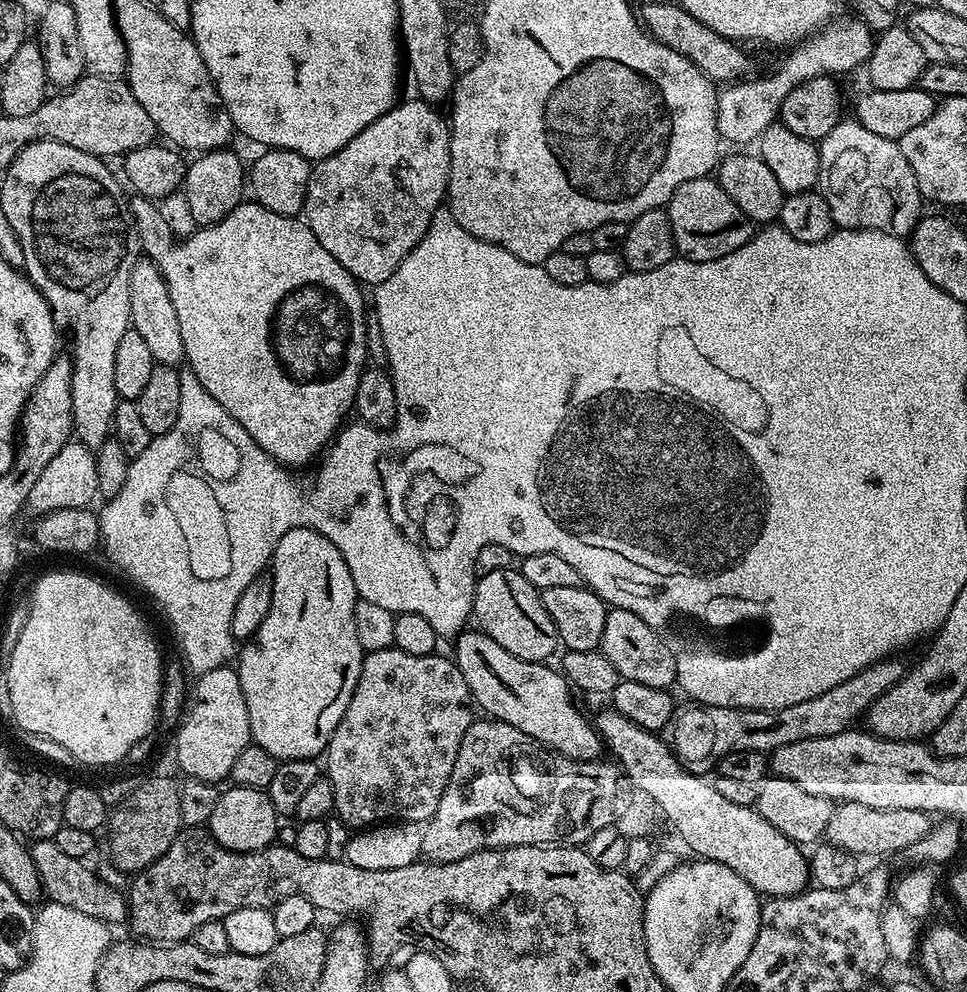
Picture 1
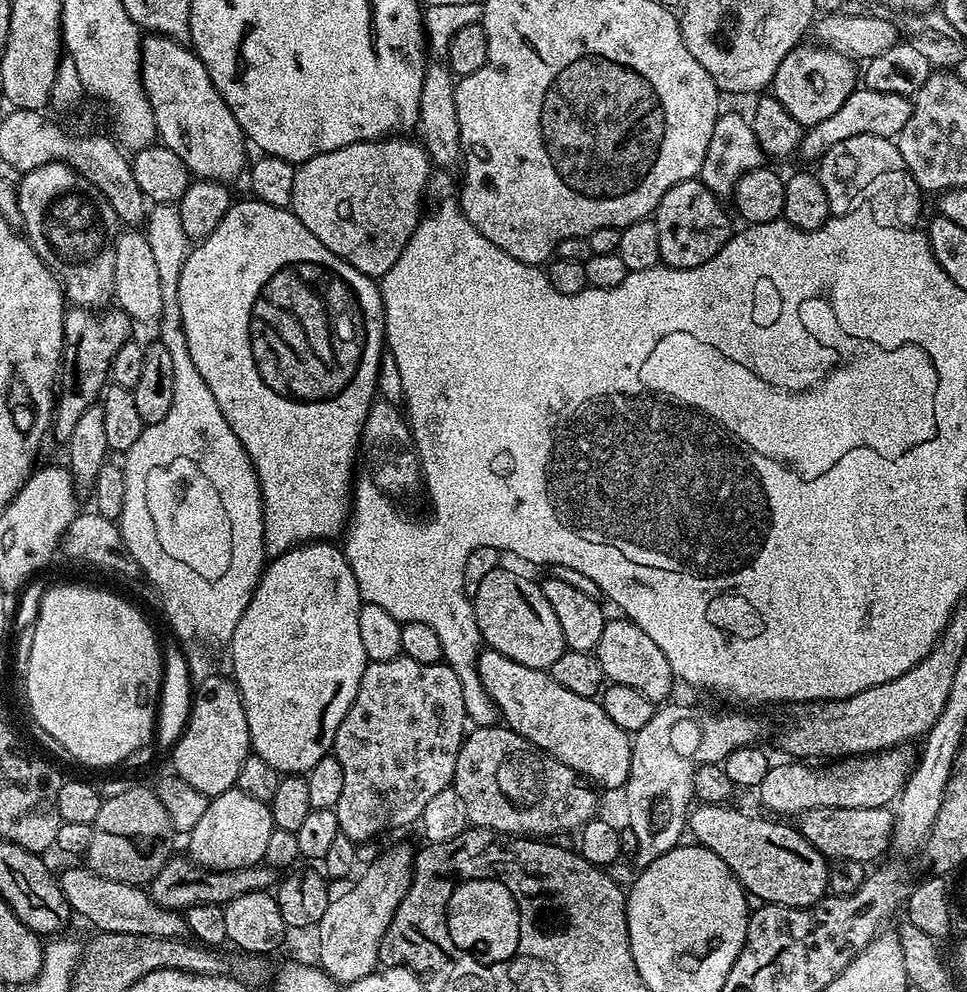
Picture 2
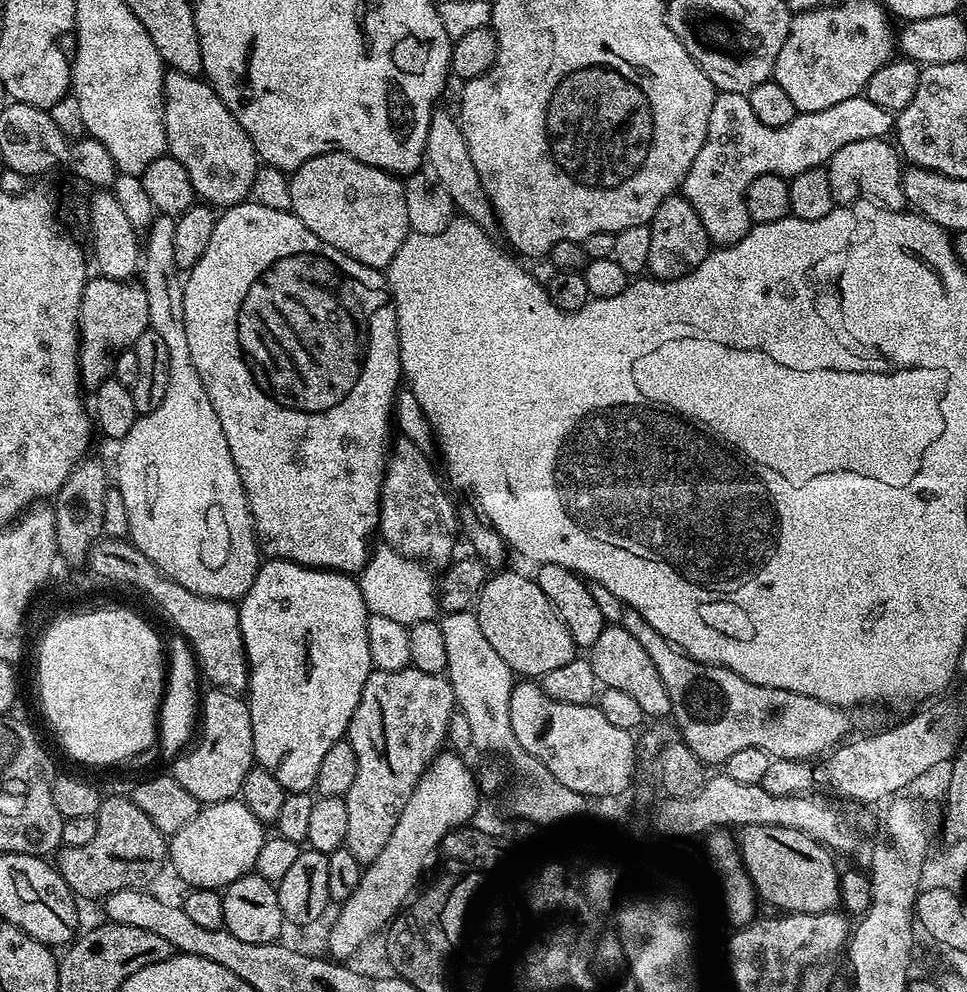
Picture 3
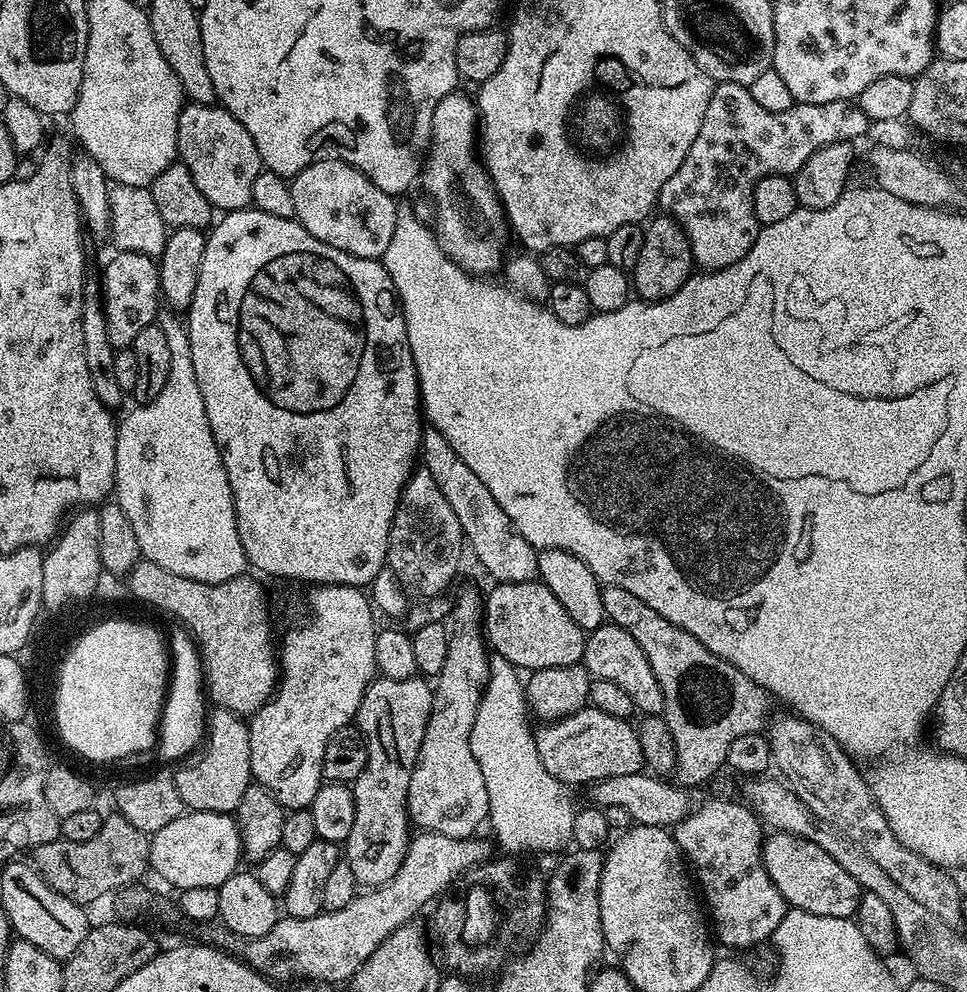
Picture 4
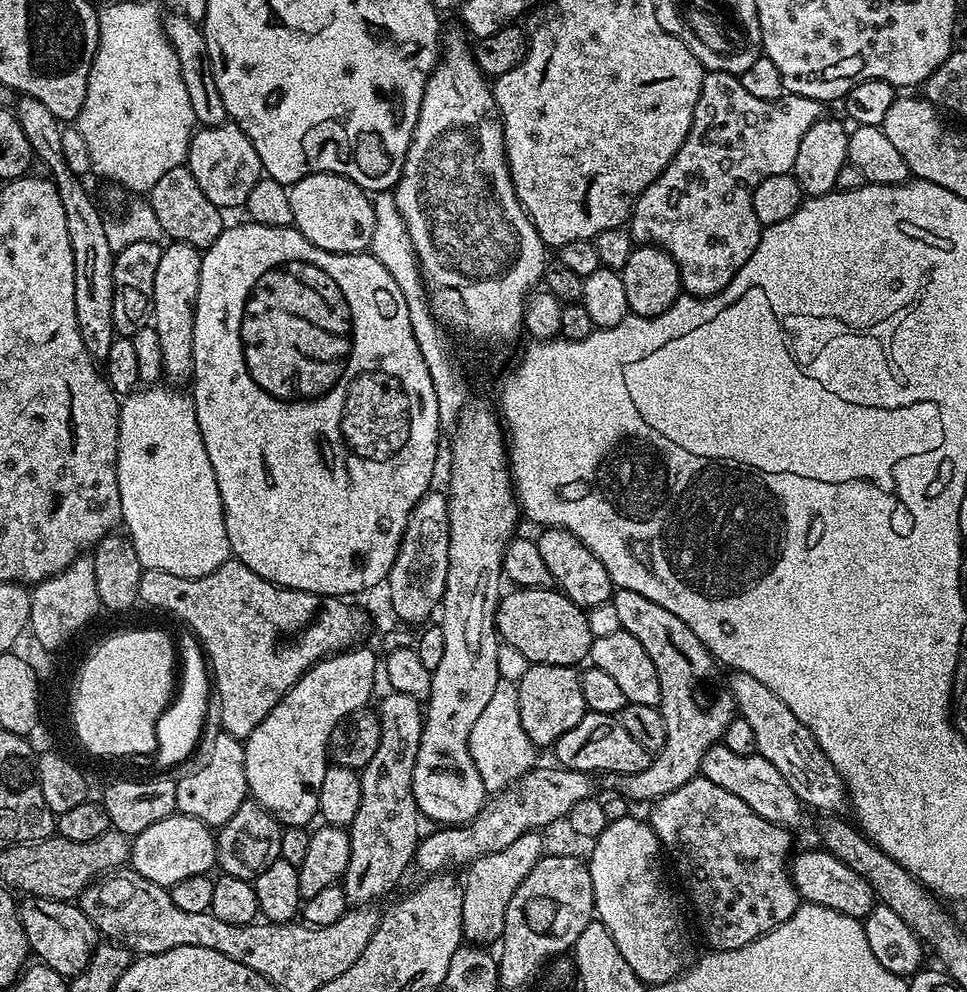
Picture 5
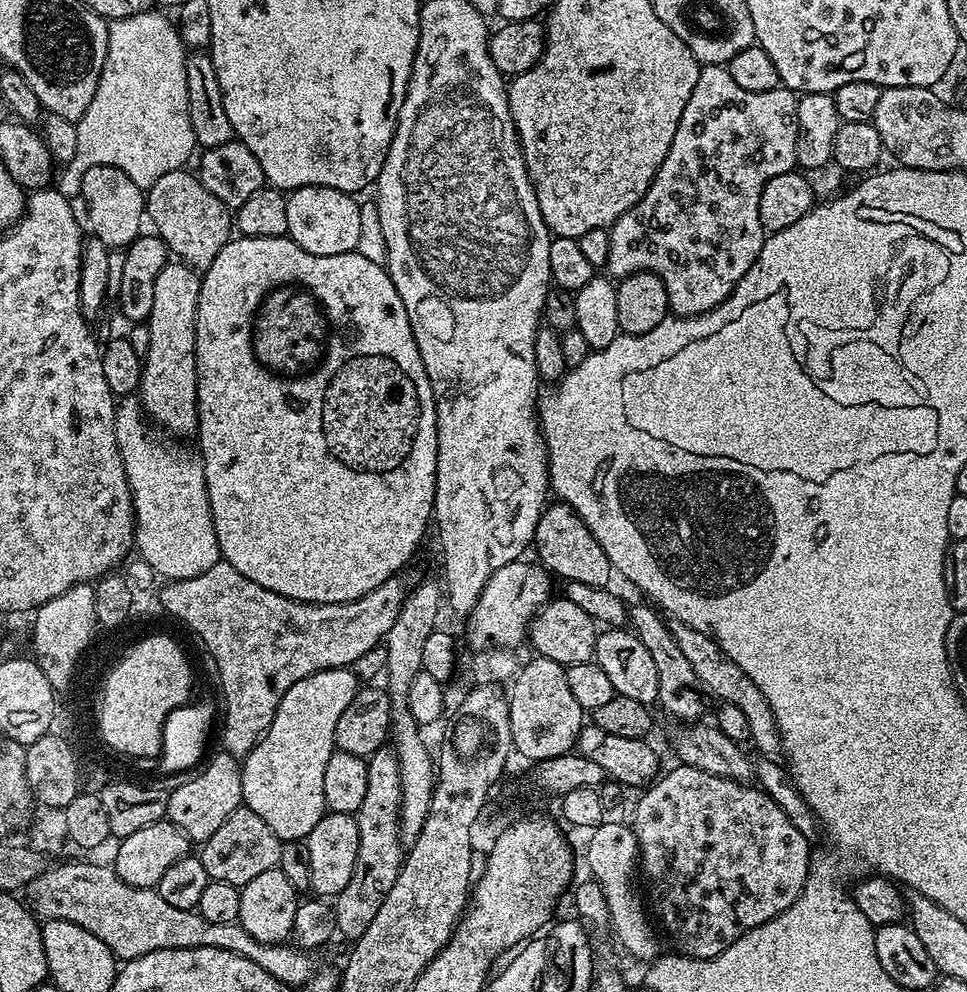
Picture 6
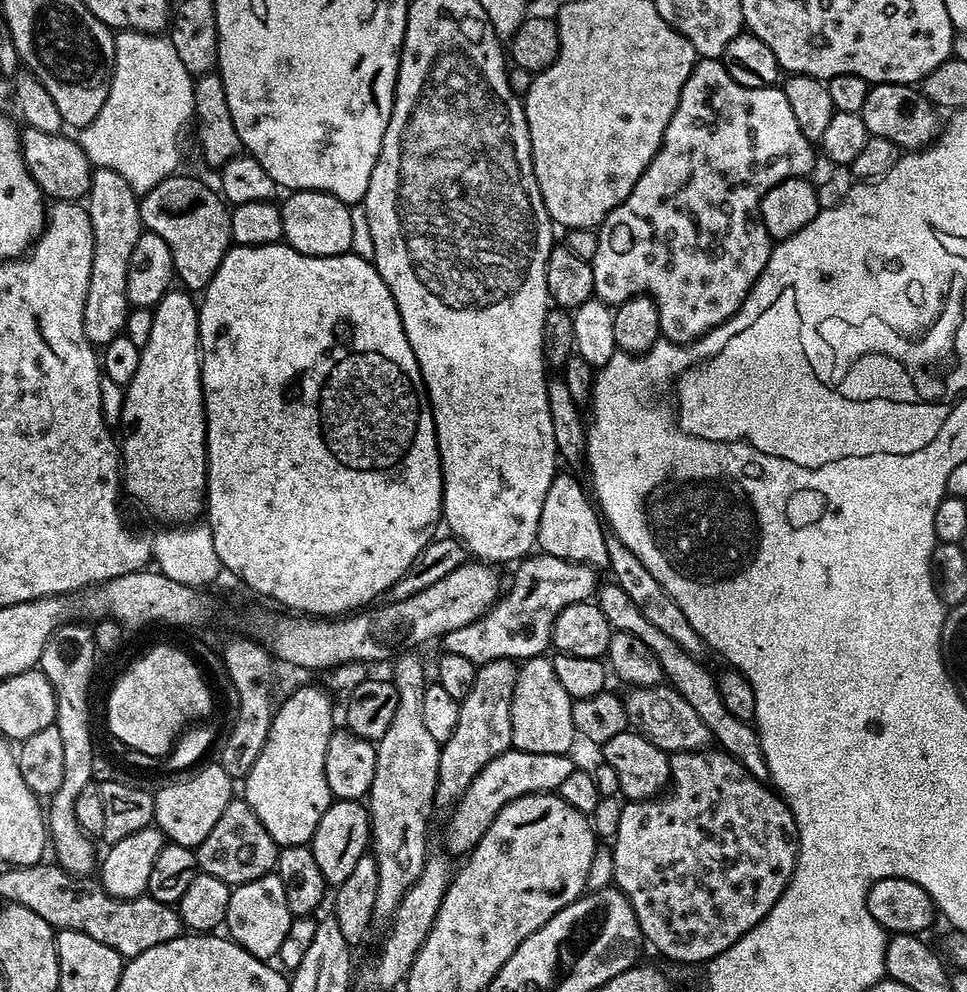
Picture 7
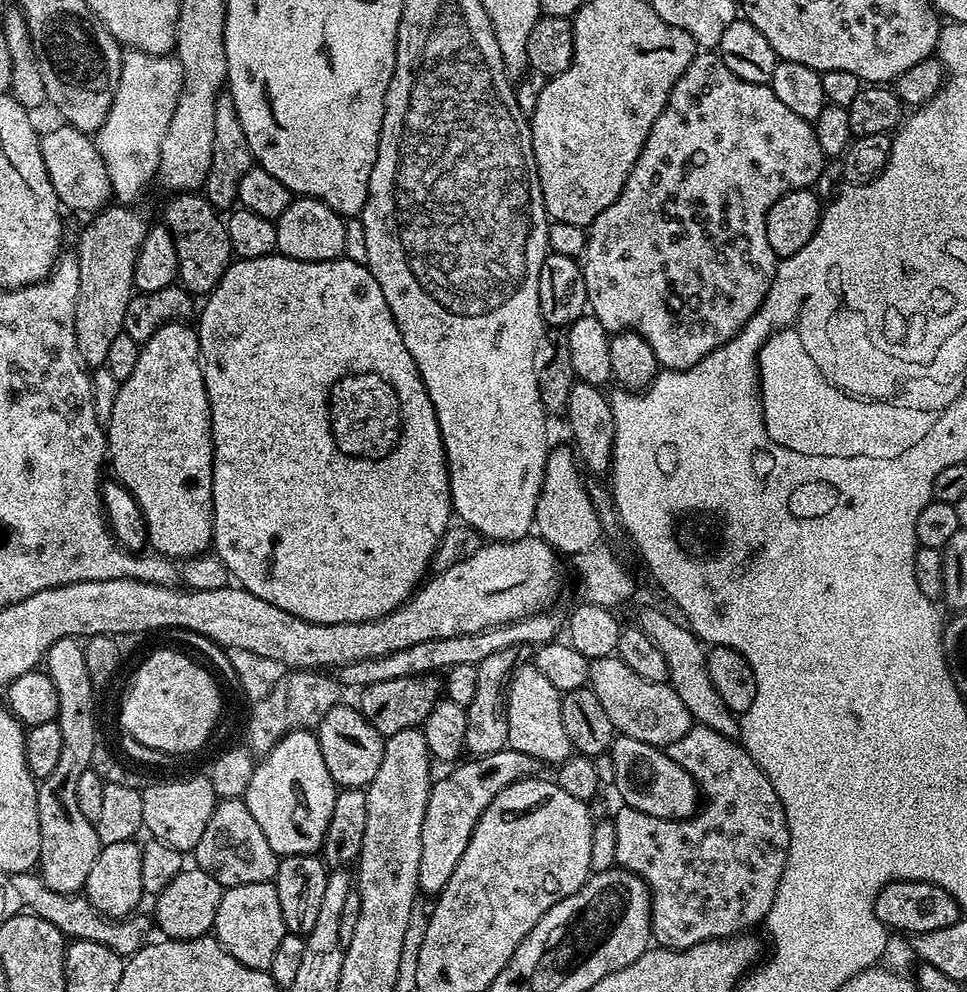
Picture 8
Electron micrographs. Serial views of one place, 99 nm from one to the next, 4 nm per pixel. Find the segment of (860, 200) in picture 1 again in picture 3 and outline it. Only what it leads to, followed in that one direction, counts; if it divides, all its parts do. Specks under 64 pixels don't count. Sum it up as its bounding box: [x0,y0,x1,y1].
[826,139,905,210]

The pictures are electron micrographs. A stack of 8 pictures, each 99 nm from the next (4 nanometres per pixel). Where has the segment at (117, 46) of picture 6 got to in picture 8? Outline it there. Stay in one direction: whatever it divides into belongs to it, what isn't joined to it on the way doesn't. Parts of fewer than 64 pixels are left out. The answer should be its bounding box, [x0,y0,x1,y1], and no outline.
[94,50,184,205]

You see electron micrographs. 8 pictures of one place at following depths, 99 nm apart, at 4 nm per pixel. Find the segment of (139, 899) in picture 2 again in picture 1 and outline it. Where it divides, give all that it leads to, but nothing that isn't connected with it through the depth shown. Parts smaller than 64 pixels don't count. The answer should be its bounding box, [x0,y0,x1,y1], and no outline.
[30,839,128,926]

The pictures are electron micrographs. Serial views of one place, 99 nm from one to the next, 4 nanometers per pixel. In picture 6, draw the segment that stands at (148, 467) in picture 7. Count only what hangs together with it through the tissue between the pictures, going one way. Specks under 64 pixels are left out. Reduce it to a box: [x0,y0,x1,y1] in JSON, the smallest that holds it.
[138,262,202,436]

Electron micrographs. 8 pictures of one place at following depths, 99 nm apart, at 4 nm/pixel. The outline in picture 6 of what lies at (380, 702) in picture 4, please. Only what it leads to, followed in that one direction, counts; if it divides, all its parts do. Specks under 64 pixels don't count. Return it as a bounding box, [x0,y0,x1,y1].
[334,746,406,942]

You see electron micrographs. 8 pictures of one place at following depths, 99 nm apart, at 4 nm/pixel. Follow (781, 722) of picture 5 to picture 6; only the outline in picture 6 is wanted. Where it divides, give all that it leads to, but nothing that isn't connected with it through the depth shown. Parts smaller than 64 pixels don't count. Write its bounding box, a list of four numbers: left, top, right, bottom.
[670,621,782,758]

